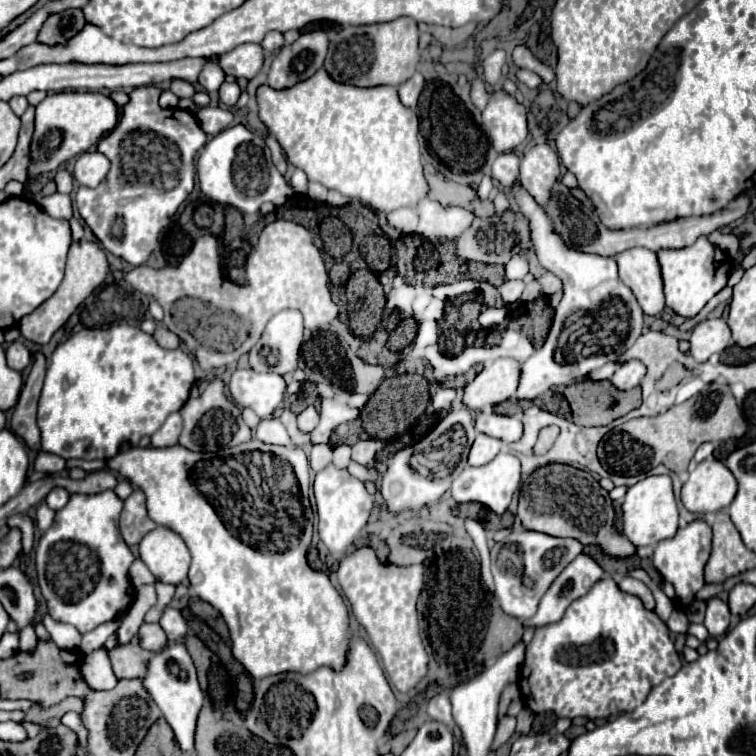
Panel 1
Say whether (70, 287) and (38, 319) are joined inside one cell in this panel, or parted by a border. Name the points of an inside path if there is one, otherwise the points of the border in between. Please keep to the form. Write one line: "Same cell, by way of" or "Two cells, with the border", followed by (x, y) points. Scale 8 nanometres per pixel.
Same cell, by way of (53, 305)

